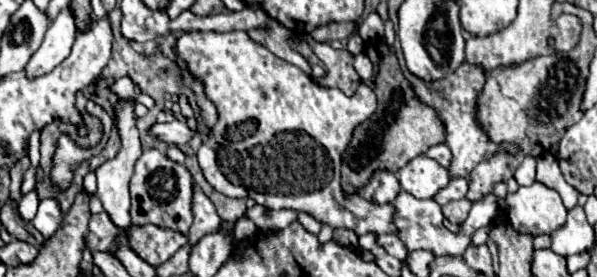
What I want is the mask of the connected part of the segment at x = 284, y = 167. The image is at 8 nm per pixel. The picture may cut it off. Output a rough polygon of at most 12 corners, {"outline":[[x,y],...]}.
{"outline":[[244,32],[174,52],[218,108],[210,186],[358,236],[396,208],[340,188],[376,112]]}

